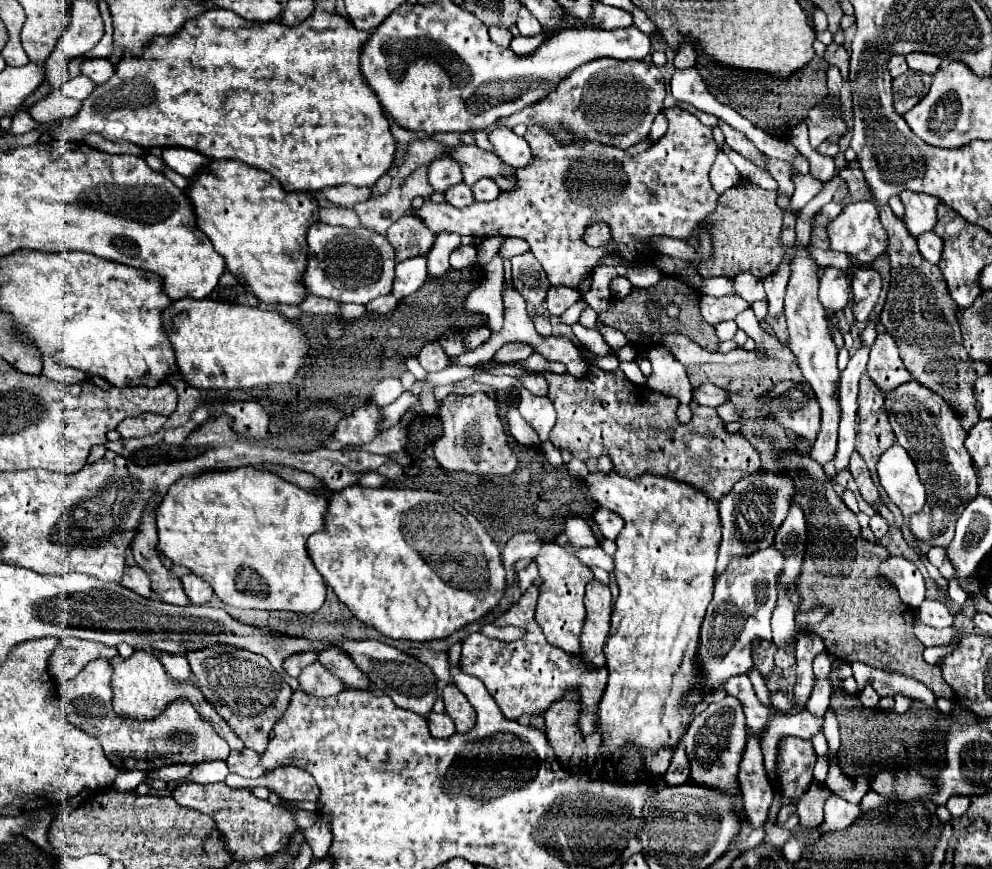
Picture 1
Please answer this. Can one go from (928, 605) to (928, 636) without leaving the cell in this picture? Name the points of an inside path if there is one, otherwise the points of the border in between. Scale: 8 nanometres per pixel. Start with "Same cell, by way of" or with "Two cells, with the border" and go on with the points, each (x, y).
Two cells, with the border (917, 611), (921, 621), (926, 625), (930, 625), (930, 627), (945, 629), (947, 626), (954, 626)

